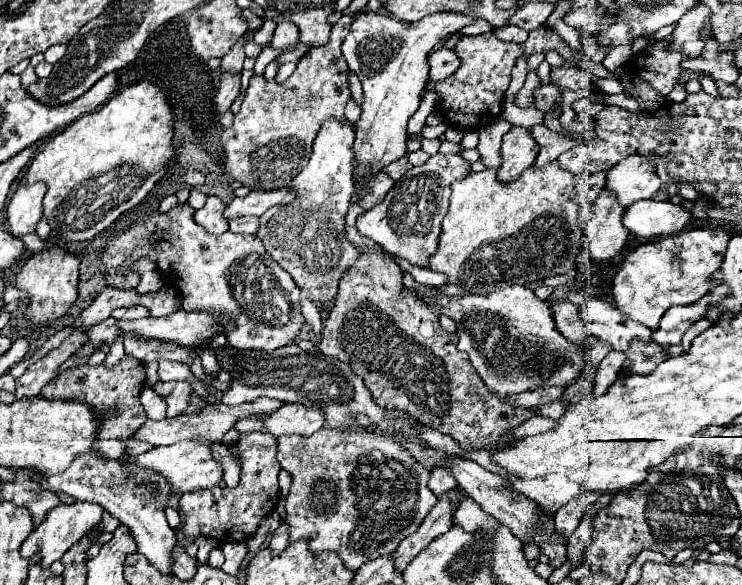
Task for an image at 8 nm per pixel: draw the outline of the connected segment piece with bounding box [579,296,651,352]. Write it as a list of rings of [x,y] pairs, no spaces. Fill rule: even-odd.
[[[595,296],[579,308],[579,318],[583,318],[589,334],[609,342],[615,350],[621,352],[629,348],[629,342],[633,338],[641,338],[645,342],[651,340],[651,330],[647,326],[627,318],[611,302],[599,300]]]

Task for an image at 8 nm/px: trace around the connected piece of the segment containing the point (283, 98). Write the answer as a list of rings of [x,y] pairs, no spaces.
[[[345,14],[339,18],[339,22],[331,28],[331,38],[327,46],[315,46],[311,52],[307,52],[299,64],[293,76],[289,76],[283,84],[275,80],[265,80],[263,76],[253,76],[247,88],[247,94],[243,98],[241,110],[235,114],[231,128],[227,128],[221,136],[225,146],[225,168],[231,180],[239,180],[243,186],[253,186],[255,190],[275,190],[275,188],[287,188],[291,180],[307,166],[311,158],[311,144],[315,134],[319,132],[319,126],[327,118],[339,118],[343,120],[343,108],[347,100],[351,98],[349,84],[347,84],[347,62],[341,54],[341,42],[347,36],[347,30],[351,28],[351,14]]]

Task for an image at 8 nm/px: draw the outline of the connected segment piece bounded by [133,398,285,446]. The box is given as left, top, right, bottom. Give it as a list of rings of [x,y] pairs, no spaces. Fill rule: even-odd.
[[[257,398],[253,402],[245,402],[241,406],[225,406],[225,404],[205,404],[203,410],[195,410],[195,412],[185,412],[181,416],[175,416],[175,418],[165,418],[165,420],[147,420],[137,432],[135,432],[135,440],[143,440],[143,442],[149,442],[153,446],[169,446],[173,442],[179,442],[179,440],[207,440],[211,444],[217,444],[223,440],[223,434],[227,430],[233,428],[233,424],[237,420],[243,420],[243,418],[251,418],[251,416],[269,416],[273,414],[279,406],[283,406],[285,402],[279,402],[279,400],[273,400],[273,398]]]

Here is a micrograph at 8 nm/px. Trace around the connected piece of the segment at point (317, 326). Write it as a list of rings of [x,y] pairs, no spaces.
[[[301,298],[300,305],[301,305],[301,312],[306,322],[311,324],[315,335],[319,340],[321,340],[322,320],[318,308],[311,300],[307,298]]]

